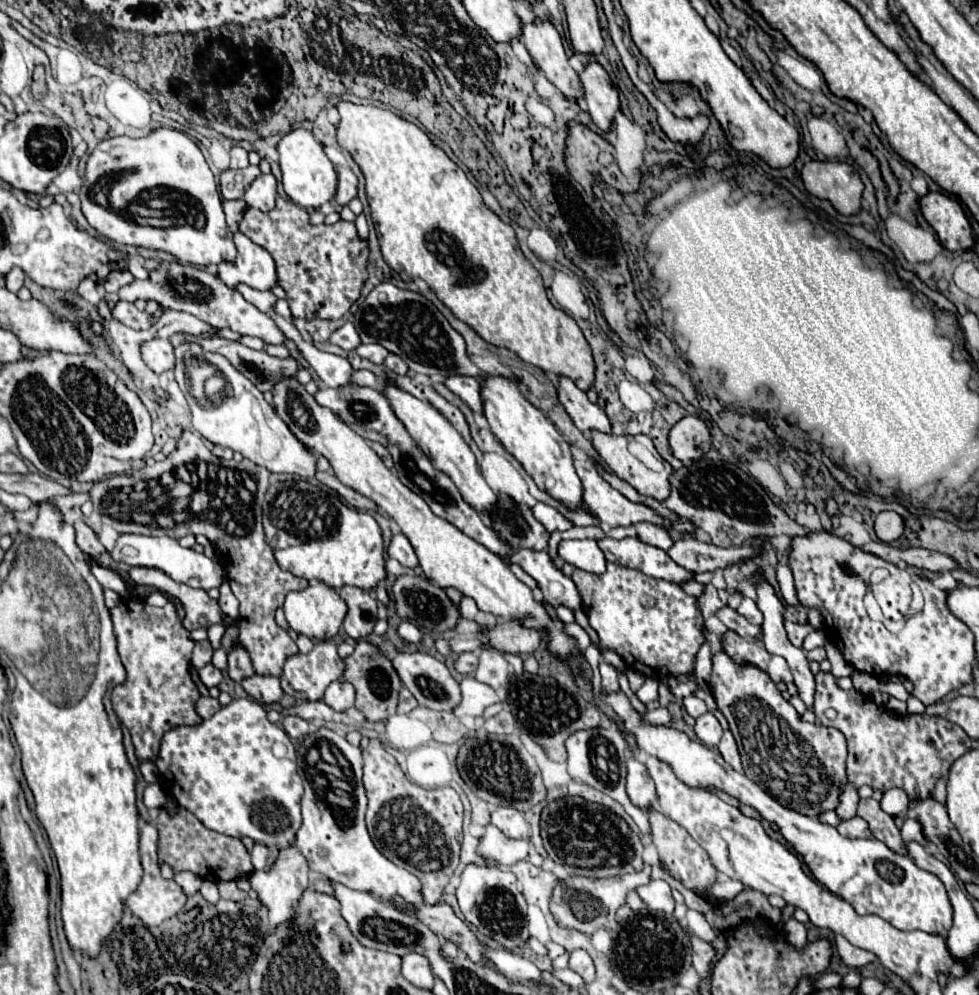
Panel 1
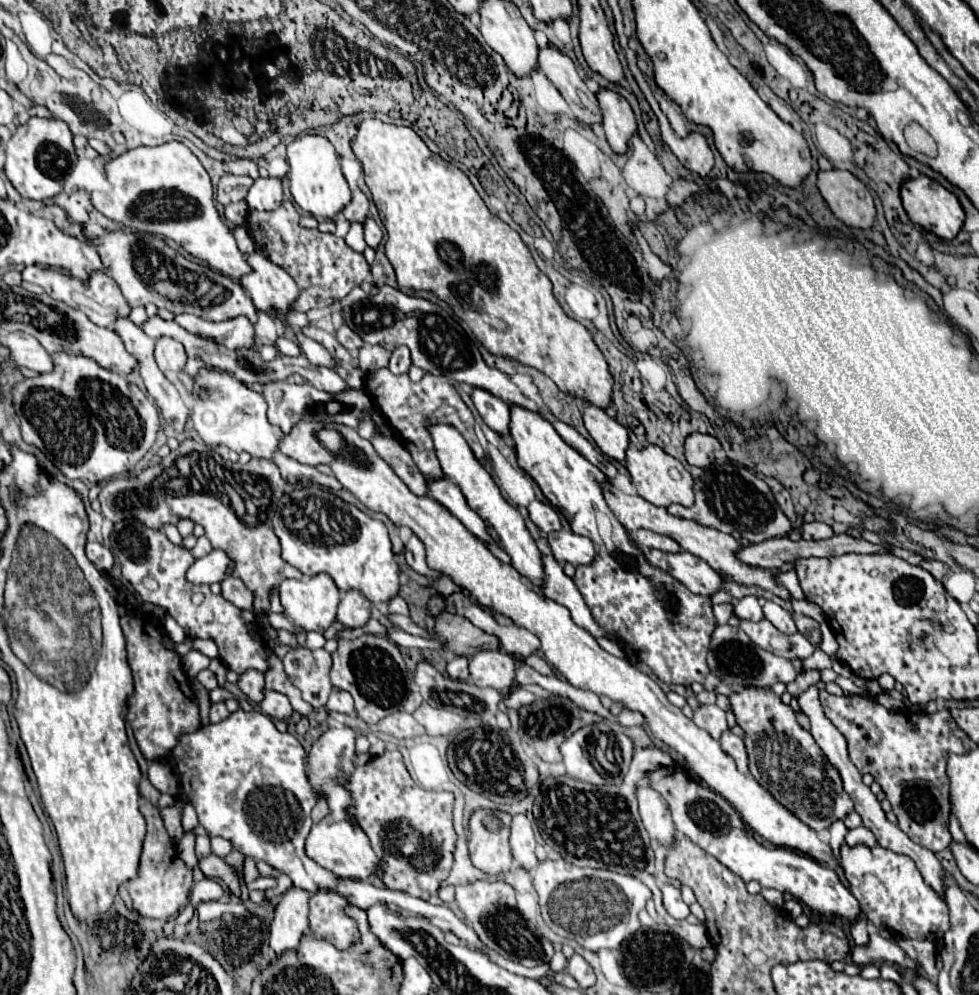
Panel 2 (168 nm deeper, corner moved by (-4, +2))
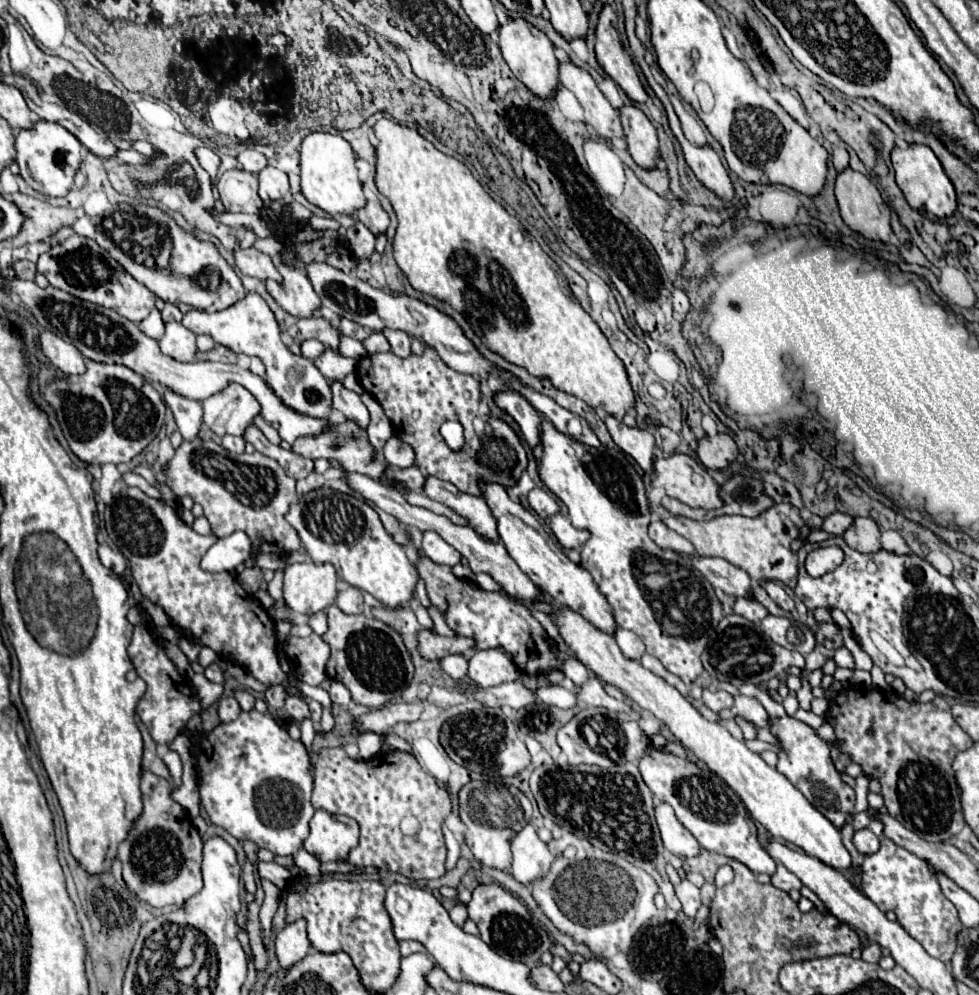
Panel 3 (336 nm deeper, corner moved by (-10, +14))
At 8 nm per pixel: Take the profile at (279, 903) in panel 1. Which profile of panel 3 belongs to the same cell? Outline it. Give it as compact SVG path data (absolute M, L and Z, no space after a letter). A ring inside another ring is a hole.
M296 920L286 924L282 932L276 936L276 956L282 970L292 968L310 952L310 942L306 936L306 922Z

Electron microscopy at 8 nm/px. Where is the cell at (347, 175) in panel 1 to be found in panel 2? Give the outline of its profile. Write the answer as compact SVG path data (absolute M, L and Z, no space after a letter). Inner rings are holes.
M360 188L352 190L352 200L350 204L342 210L342 214L350 220L350 222L364 222L364 216L368 214L368 198L364 196L364 192Z

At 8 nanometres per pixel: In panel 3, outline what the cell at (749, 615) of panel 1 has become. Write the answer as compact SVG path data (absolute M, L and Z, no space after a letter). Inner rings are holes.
M736 598L736 604L734 604L734 612L744 616L746 620L752 620L752 622L760 622L768 610L756 602L756 600L748 600L748 598Z

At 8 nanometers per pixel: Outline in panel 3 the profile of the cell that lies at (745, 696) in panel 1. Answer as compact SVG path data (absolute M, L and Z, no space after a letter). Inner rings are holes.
M772 718L770 730L778 736L782 752L778 754L778 770L808 798L808 802L820 810L836 828L844 826L846 816L852 812L856 794L854 788L844 784L830 760L830 748L820 736L796 718Z

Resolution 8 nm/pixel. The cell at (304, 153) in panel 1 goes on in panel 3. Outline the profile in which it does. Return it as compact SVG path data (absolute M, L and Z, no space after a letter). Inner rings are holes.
M312 132L302 140L300 148L300 168L302 168L302 194L306 200L330 216L346 214L352 216L364 208L366 198L362 192L362 182L358 178L358 168L354 164L356 156L352 146L338 134Z

